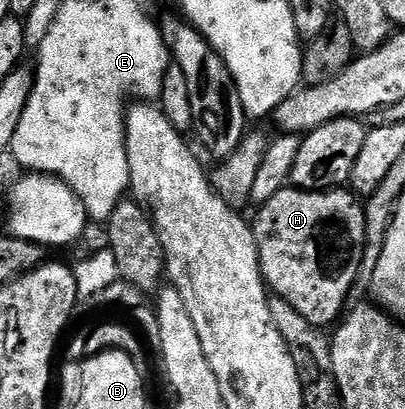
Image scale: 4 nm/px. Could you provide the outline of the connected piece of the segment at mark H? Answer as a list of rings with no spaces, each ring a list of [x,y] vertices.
[[[287,186],[268,198],[268,202],[261,205],[257,212],[258,217],[252,220],[252,227],[258,247],[258,265],[262,268],[262,278],[269,291],[284,298],[288,306],[295,308],[316,327],[325,329],[326,324],[333,325],[343,315],[351,299],[350,290],[366,245],[366,209],[359,197],[350,190],[304,192],[300,188]]]

